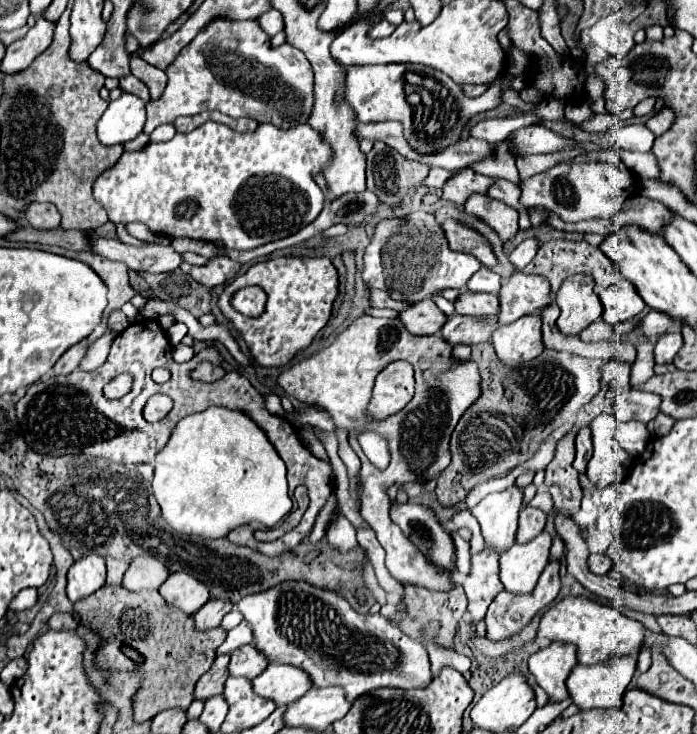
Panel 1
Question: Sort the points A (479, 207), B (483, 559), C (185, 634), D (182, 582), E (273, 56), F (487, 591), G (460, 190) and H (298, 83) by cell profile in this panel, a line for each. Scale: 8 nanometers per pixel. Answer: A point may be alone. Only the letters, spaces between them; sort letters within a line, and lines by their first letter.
A
B F
C
D
E H
G

